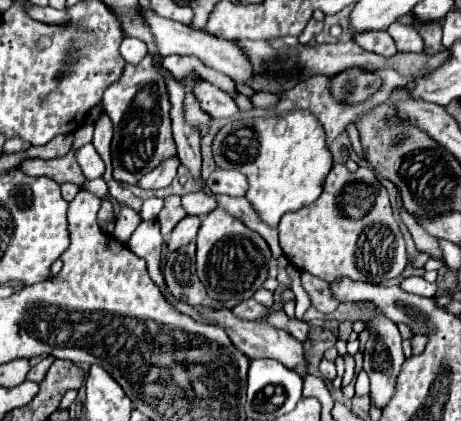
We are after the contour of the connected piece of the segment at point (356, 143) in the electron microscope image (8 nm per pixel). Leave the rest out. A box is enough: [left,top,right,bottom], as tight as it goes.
[346,125,365,159]

